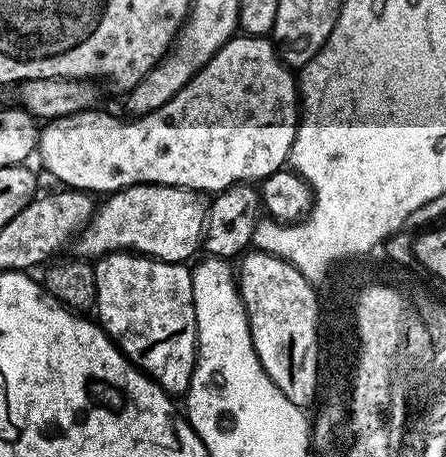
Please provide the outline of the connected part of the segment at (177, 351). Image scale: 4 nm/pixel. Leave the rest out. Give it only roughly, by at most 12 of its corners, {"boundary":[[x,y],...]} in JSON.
{"boundary":[[96,259],[95,314],[138,370],[184,395],[197,362],[190,267]]}

